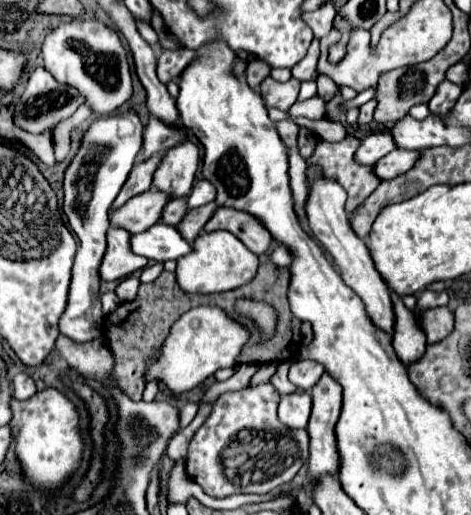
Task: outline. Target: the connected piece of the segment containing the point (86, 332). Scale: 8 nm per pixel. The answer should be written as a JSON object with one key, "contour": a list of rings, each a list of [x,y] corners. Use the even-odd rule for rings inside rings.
{"contour":[[[133,110],[109,118],[97,118],[83,134],[79,150],[65,170],[63,212],[69,220],[71,230],[79,238],[79,248],[73,264],[69,304],[59,322],[59,332],[75,342],[89,342],[101,336],[105,314],[101,310],[101,300],[99,300],[101,280],[97,270],[107,248],[105,236],[111,226],[107,218],[107,210],[111,208],[121,186],[125,184],[127,174],[131,172],[135,158],[141,150],[141,144],[143,144],[143,124],[139,122],[139,116]]]}

